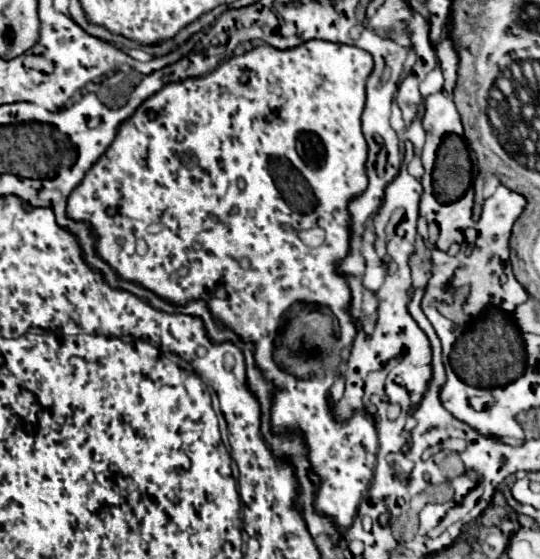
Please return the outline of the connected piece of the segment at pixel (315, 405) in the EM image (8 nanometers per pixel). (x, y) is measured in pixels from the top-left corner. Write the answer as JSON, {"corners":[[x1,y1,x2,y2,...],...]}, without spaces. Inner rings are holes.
{"corners":[[313,39,313,41,307,41,307,43,299,45,297,49,287,49,287,51,279,51,279,49,273,49,269,45,261,45,261,47,255,47,253,51,249,51,249,53,245,53,241,57,231,57,231,59,223,61,215,71,207,73,205,77,185,79,185,81,179,81,179,83,167,83,161,91,157,91,147,101,143,101,139,105,139,109,129,119,125,119,119,125,113,143,107,147,107,151,101,155,101,159,89,169,89,173,85,175,85,179,81,181,81,185,71,193,71,197,67,201,67,217,73,219,73,221,85,221,85,223,91,225,93,237,97,241,95,243,97,255,107,265,111,265,111,269,115,269,115,273,121,279,131,281,131,283,139,283,141,287,149,289,151,293,159,295,161,299,165,299,165,301,169,301,173,305,187,305,189,301,203,299,207,303,207,309,215,317,217,325,227,327,227,329,235,331,241,339,253,343,255,365,261,371,261,375,267,381,271,381,273,387,275,387,275,393,271,395,271,429,273,429,275,435,281,435,285,431,297,431,305,439,307,457,309,457,309,461,313,465,313,473,321,479,319,487,317,487,317,493,315,493,315,501,313,501,315,511,321,513,321,515,331,517,341,531,347,531,351,527,351,523,353,523,353,519,357,515,359,503,363,499,363,493,369,489,369,481,373,477,373,467,377,463,377,451,379,451,379,439,377,439,375,423,365,413,361,413,361,411,355,411,345,421,337,421,335,419,335,413,333,413,333,407,331,407,327,395,329,395,329,389,331,389,335,377,339,375,337,367,339,367,341,359,333,357,333,369,327,371,323,377,317,377,317,375,321,375,321,363,323,363,323,359,331,353,331,345,335,341,335,333,331,329,327,329,325,323,311,327,311,325,305,325,301,321,301,319,305,319,305,315,311,315,311,311,319,311,319,309,311,307,311,305,305,305,301,311,299,309,297,311,289,309,285,315,283,315,283,311,289,305,293,305,295,301,305,301,305,303,315,303,315,305,327,305,333,311,333,315,339,319,339,325,341,325,341,335,339,335,341,337,341,349,343,349,343,343,347,343,347,341,349,341,349,347,353,345,353,339,357,335,357,327,355,327,355,321,353,321,353,317,349,313,349,307,351,307,351,289,349,289,347,279,343,275,339,275,337,265,339,265,339,261,343,261,349,255,351,215,349,215,347,207,349,207,349,203,355,197,359,197,359,195,365,193,367,183,369,183,367,167,365,167,367,165,369,147,367,147,367,141,365,141,363,131,361,131,361,113,363,113,363,107,365,107,365,83,367,83,367,79,369,79,371,73,373,73,373,57,367,51,363,51,363,49,355,47,355,45,343,45,343,43,331,43,331,41],[281,223,289,223,295,229,321,227,325,231,325,241,323,241,323,245,319,245,315,249,307,247,307,245,301,243,301,239,297,239,295,233,283,233],[139,239,143,239,147,243,147,253,145,255,139,255,135,251,135,243],[277,327,279,327,279,343,285,347,285,351,289,355,297,355,301,359,317,357,315,371,311,371,315,375,311,379,307,379,307,381,297,379,297,377,285,373,283,369,279,369,273,363,271,351,273,351,273,339,277,335]]}

